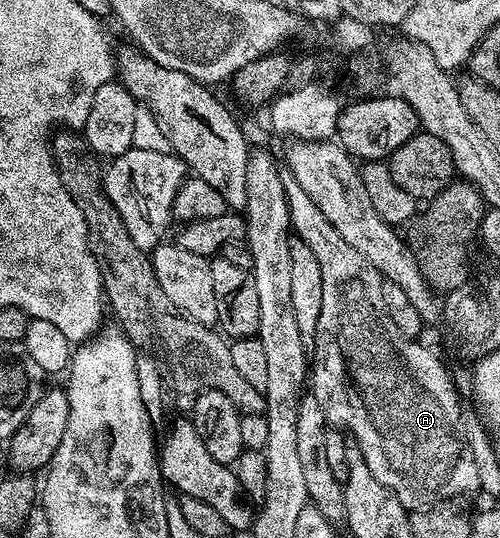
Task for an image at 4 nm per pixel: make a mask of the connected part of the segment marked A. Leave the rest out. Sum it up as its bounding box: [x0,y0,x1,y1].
[286,180,480,512]

